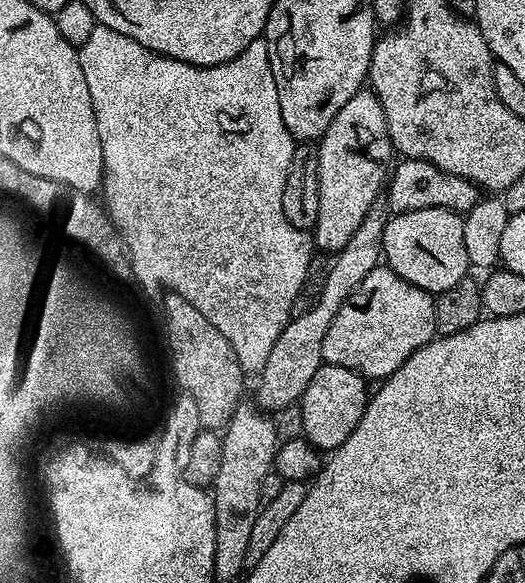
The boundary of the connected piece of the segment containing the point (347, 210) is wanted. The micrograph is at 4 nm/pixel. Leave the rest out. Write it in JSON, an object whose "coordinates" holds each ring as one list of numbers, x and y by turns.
{"coordinates":[[360,91,333,115,333,123,323,132,317,142,319,151,319,206,317,207,317,223,313,230,313,240,316,250,324,249,327,255,340,253,353,239,353,231,361,227,365,215,376,208,375,199,384,192,385,182,389,177,389,166,392,164,393,146,391,137,387,134,387,120,385,111,381,111,378,97,370,91]]}

